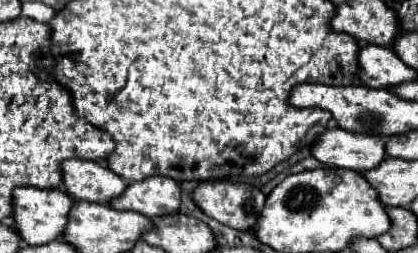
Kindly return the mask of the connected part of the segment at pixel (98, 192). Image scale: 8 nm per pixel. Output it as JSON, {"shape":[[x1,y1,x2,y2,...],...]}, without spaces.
{"shape":[[68,159,60,165,62,189,76,201,108,203,126,189,126,181,98,161]]}

